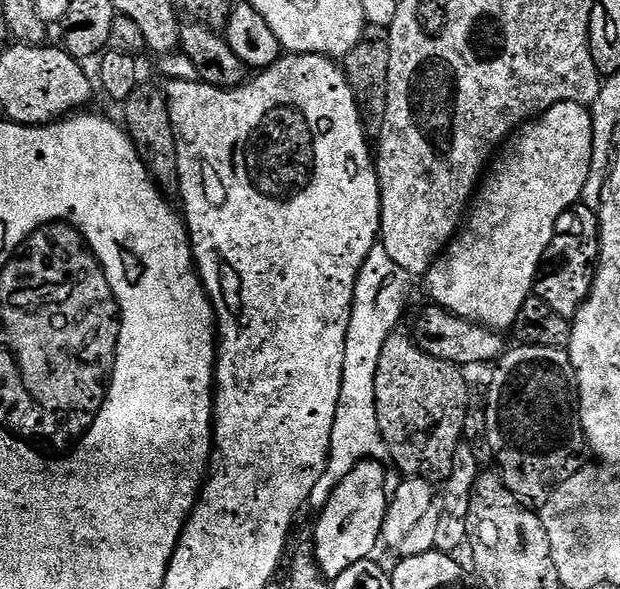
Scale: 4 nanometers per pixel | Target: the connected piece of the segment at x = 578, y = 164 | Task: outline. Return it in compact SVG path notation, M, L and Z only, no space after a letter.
M560 102L520 127L515 136L500 147L491 166L494 174L484 175L475 195L476 205L468 211L467 221L446 246L445 253L424 275L423 282L429 285L429 294L433 297L430 299L459 318L502 332L508 331L519 316L519 308L523 308L525 301L534 293L541 257L557 232L559 216L581 201L591 162L592 116L584 106Z

